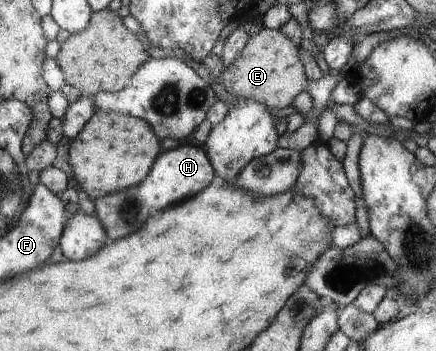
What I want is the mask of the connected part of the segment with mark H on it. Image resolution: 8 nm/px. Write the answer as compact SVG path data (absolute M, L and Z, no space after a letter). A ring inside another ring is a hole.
M180 145L161 153L144 182L130 189L95 199L94 215L101 220L111 240L120 239L138 231L150 217L150 213L200 194L213 183L215 177L213 164L207 153L204 153L204 149L194 145Z

